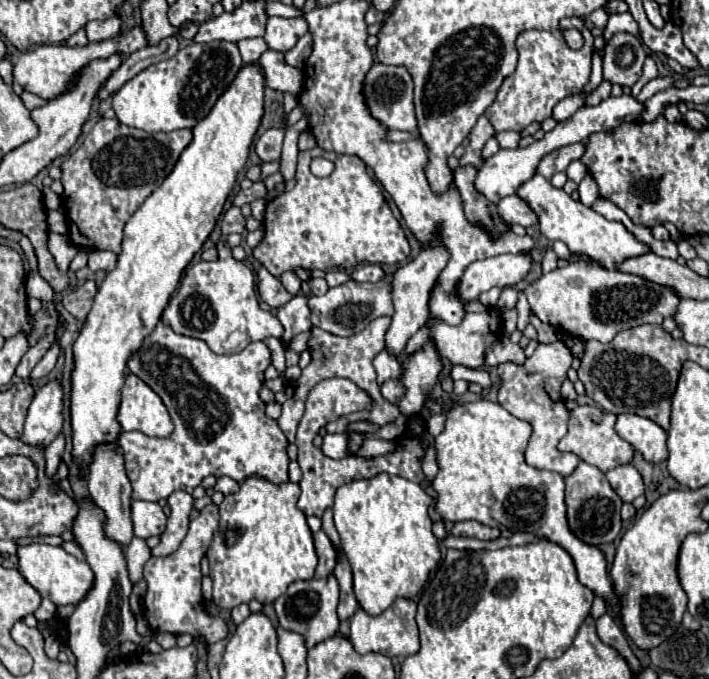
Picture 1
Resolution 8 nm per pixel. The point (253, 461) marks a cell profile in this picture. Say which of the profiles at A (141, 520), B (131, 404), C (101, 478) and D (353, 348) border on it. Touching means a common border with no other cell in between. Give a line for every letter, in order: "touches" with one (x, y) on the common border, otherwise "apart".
A: touches (145, 500)
B: touches (159, 397)
C: touches (125, 470)
D: touches (284, 434)

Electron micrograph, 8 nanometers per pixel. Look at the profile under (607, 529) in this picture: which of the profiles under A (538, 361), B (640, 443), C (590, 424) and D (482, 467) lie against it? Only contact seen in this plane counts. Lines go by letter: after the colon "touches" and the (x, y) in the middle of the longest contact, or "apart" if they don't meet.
A: touches (573, 470)
B: apart
C: touches (593, 465)
D: touches (568, 523)

